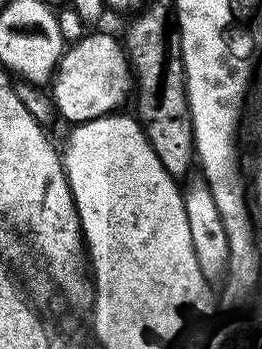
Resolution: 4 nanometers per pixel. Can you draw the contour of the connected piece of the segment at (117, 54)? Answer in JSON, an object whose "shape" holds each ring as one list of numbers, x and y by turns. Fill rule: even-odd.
{"shape":[[117,44,113,51,105,50,97,62,97,82,84,82,81,78,73,78,72,53,61,55,61,61,55,67,51,79,51,99,56,106,56,113,62,118,73,118,82,122,90,122,95,118,102,118,105,114,120,111,125,97,131,94,131,71,129,59,125,56,124,45]]}

